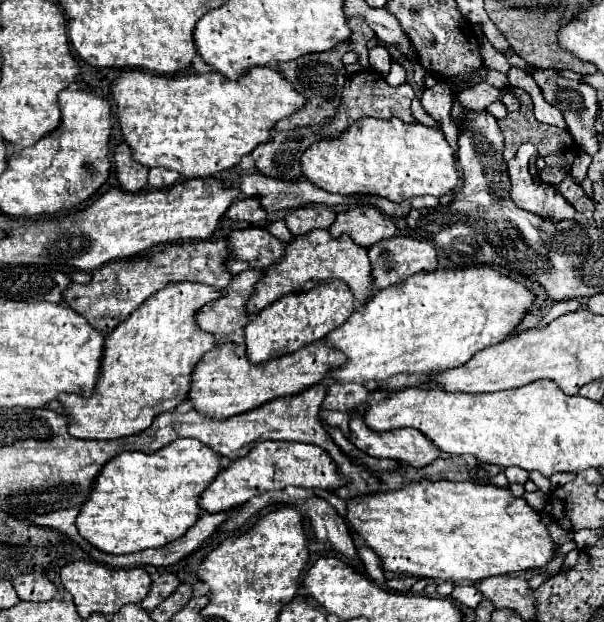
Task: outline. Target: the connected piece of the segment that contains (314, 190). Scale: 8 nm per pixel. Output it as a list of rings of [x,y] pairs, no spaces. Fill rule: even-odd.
[[[252,174],[244,176],[238,182],[240,196],[238,198],[258,198],[262,208],[266,212],[276,210],[292,210],[302,208],[308,204],[324,204],[324,206],[336,206],[336,204],[356,204],[356,196],[342,196],[332,194],[326,190],[320,190],[318,186],[310,184],[308,180],[290,184],[280,182],[274,178],[268,178],[264,174]]]

